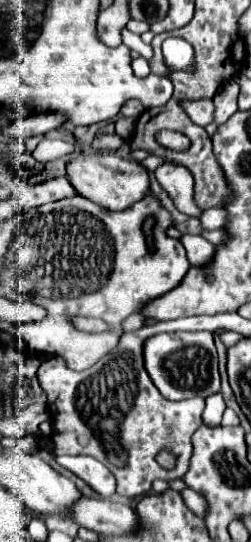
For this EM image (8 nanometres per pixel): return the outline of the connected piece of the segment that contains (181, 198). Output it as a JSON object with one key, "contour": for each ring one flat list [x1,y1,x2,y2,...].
{"contour":[[161,165,155,169,155,177,157,181,163,185,163,189,169,193,169,197,173,199,175,207,181,213,187,213,191,217,201,217,203,209,197,207,195,199,193,199,193,175,187,167,183,165]]}

